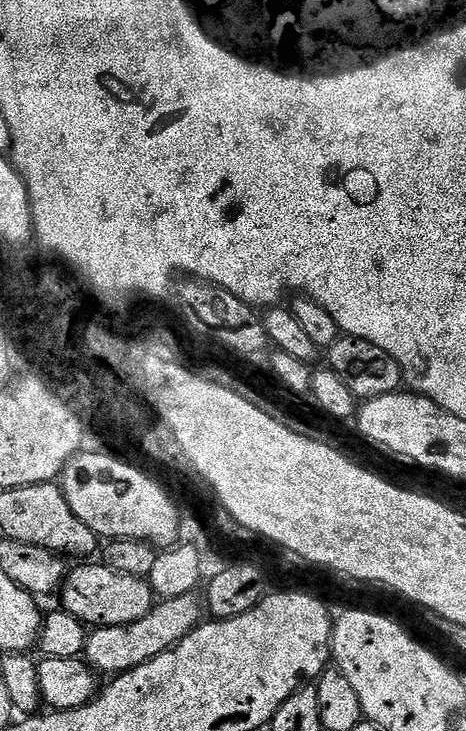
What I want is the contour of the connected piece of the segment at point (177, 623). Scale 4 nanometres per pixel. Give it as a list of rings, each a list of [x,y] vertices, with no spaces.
[[[190,595],[173,600],[160,600],[153,603],[150,614],[146,614],[146,618],[138,618],[138,622],[130,622],[126,626],[95,629],[89,635],[88,644],[84,647],[83,659],[97,673],[112,672],[111,674],[129,672],[132,668],[150,662],[158,654],[174,647],[180,639],[201,623],[202,604],[196,599],[195,595]]]

